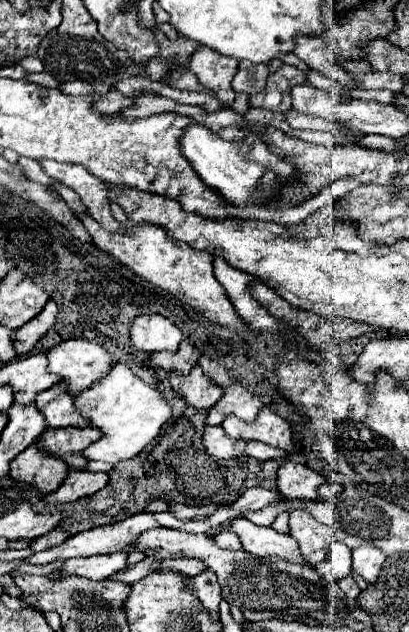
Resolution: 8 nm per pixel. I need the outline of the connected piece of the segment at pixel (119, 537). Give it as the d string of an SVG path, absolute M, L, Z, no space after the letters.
M139 513L139 515L133 515L133 517L127 517L125 521L121 523L113 523L113 525L103 525L103 527L93 527L93 529L87 529L87 531L81 531L73 537L69 537L65 543L53 547L53 549L47 549L47 551L41 551L41 553L33 553L31 557L27 557L25 561L31 563L31 565L47 565L47 563L53 563L53 561L65 561L69 557L89 557L89 555L97 555L97 553L113 553L113 551L125 551L137 535L149 531L149 529L157 529L159 523L155 521L153 513Z

